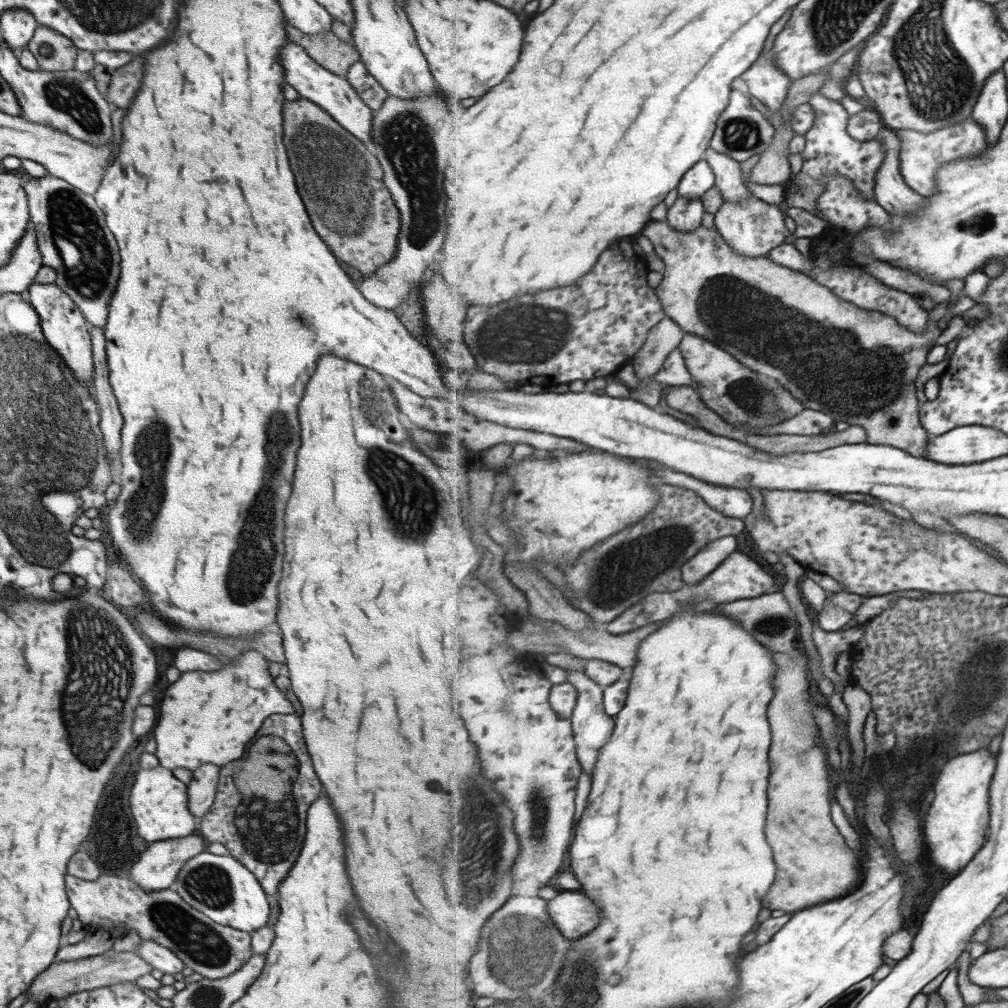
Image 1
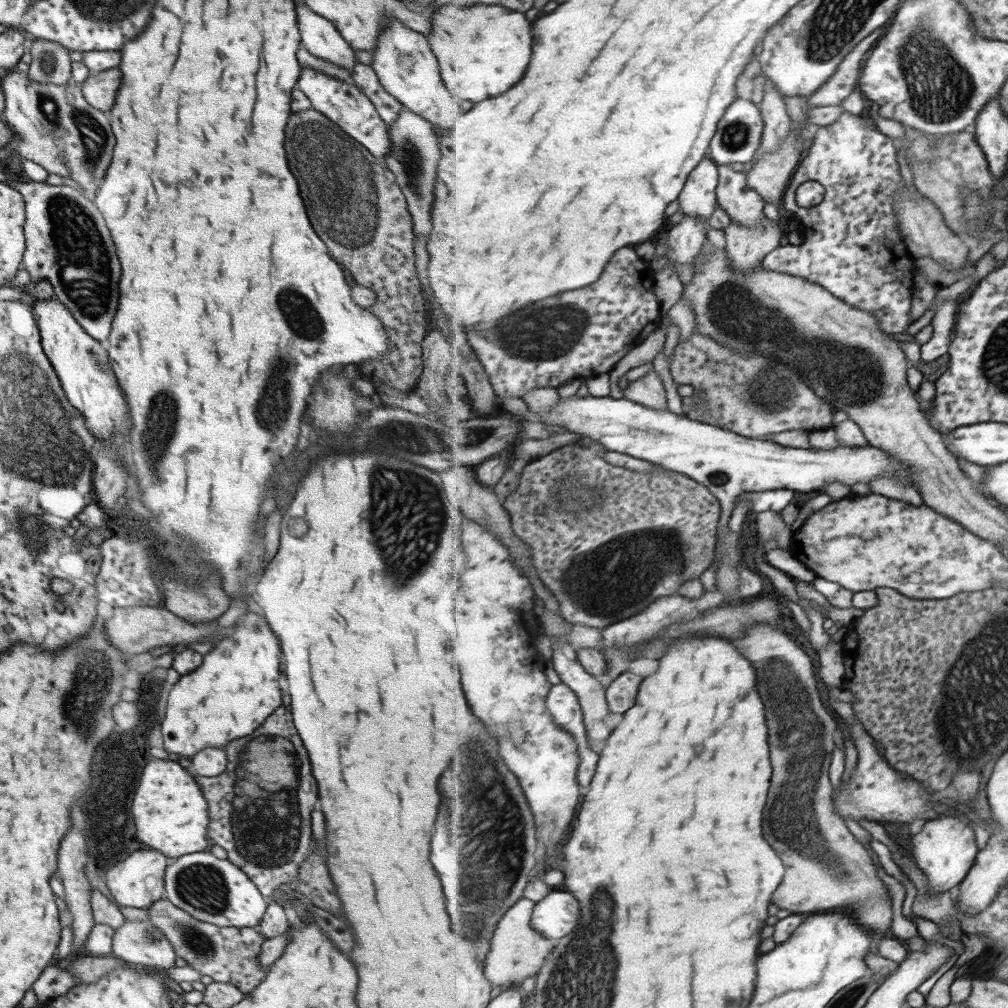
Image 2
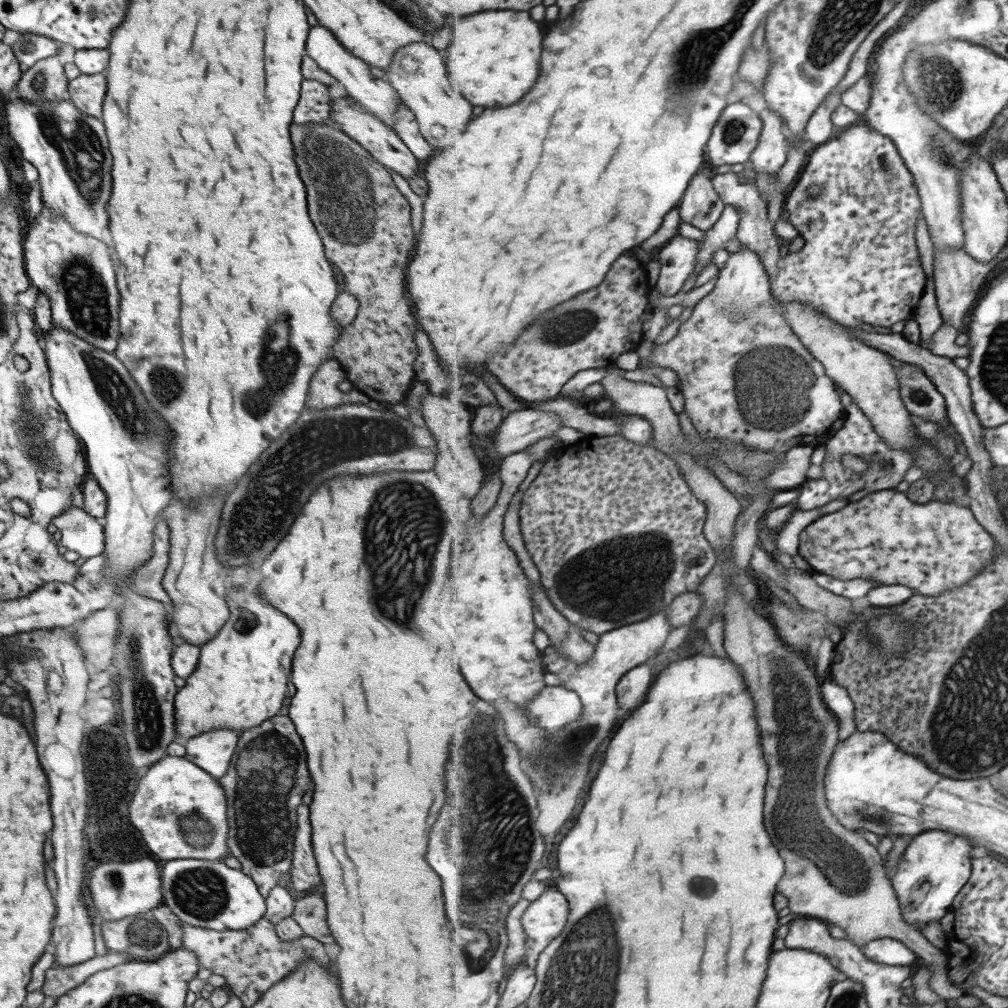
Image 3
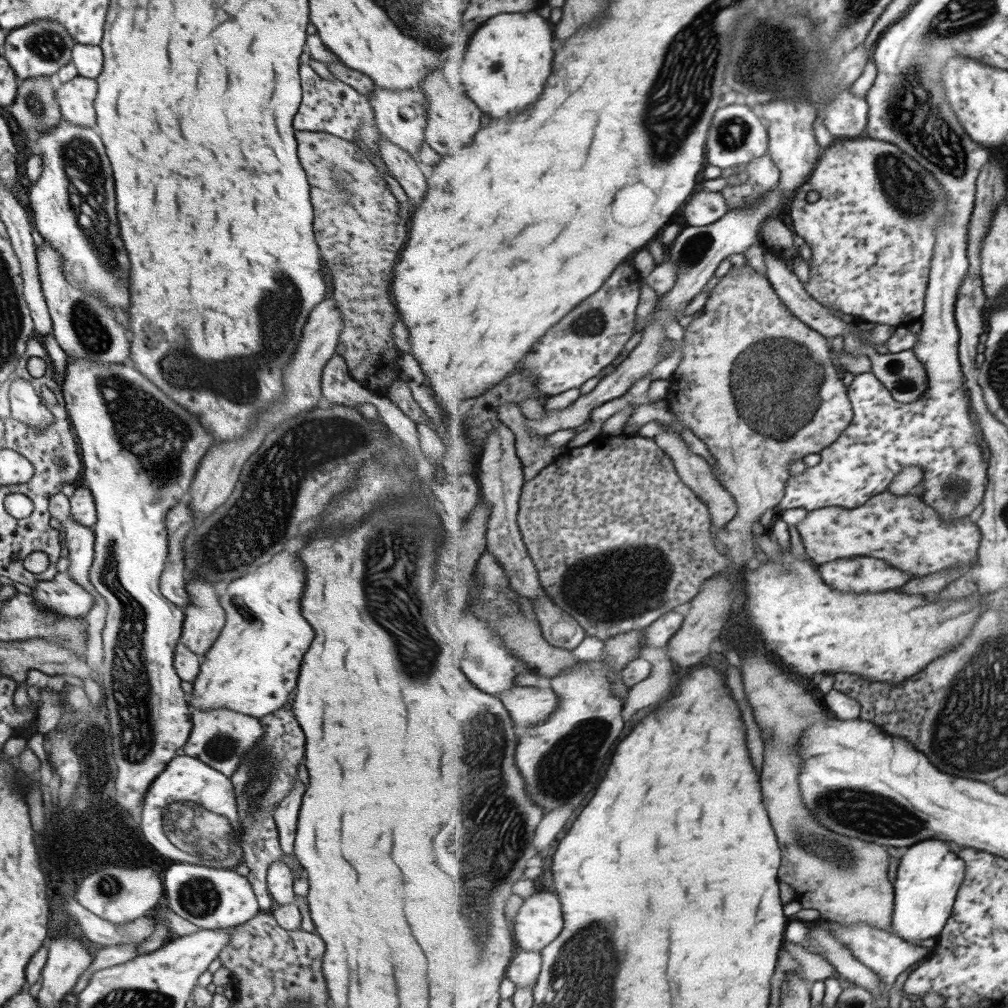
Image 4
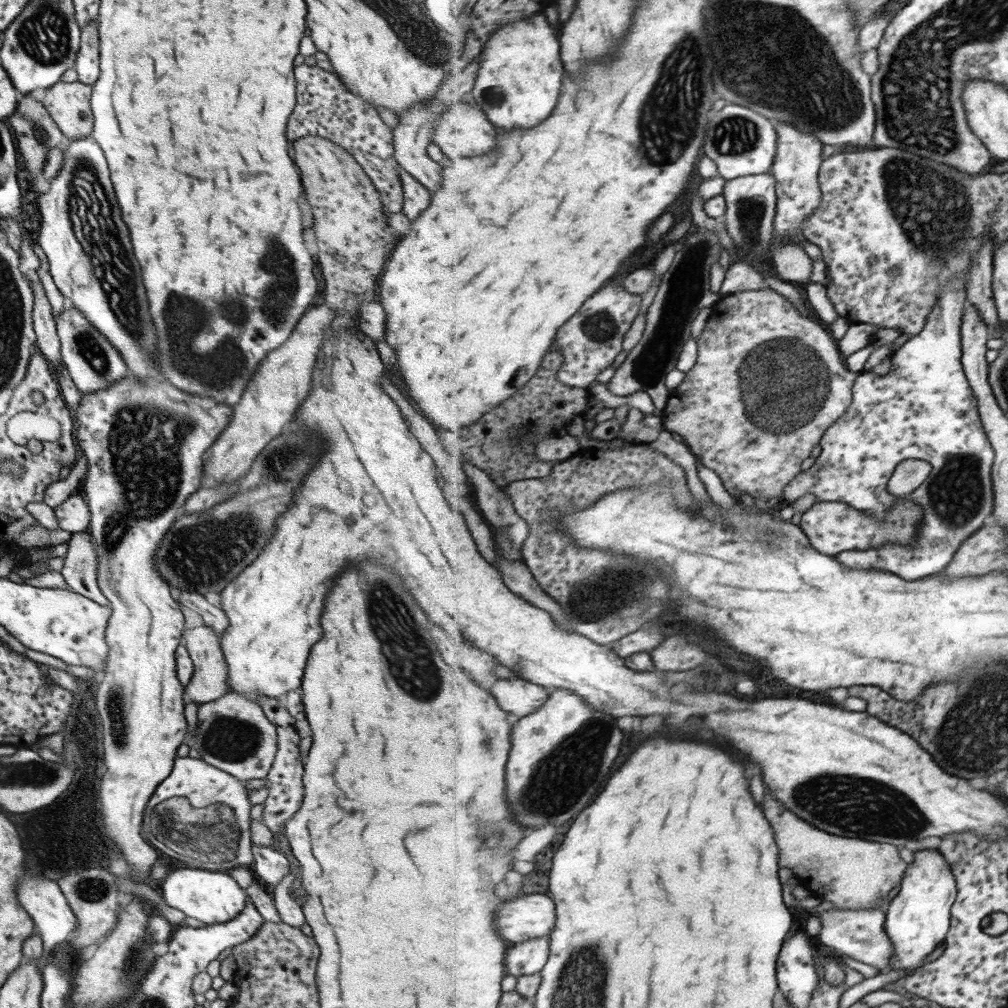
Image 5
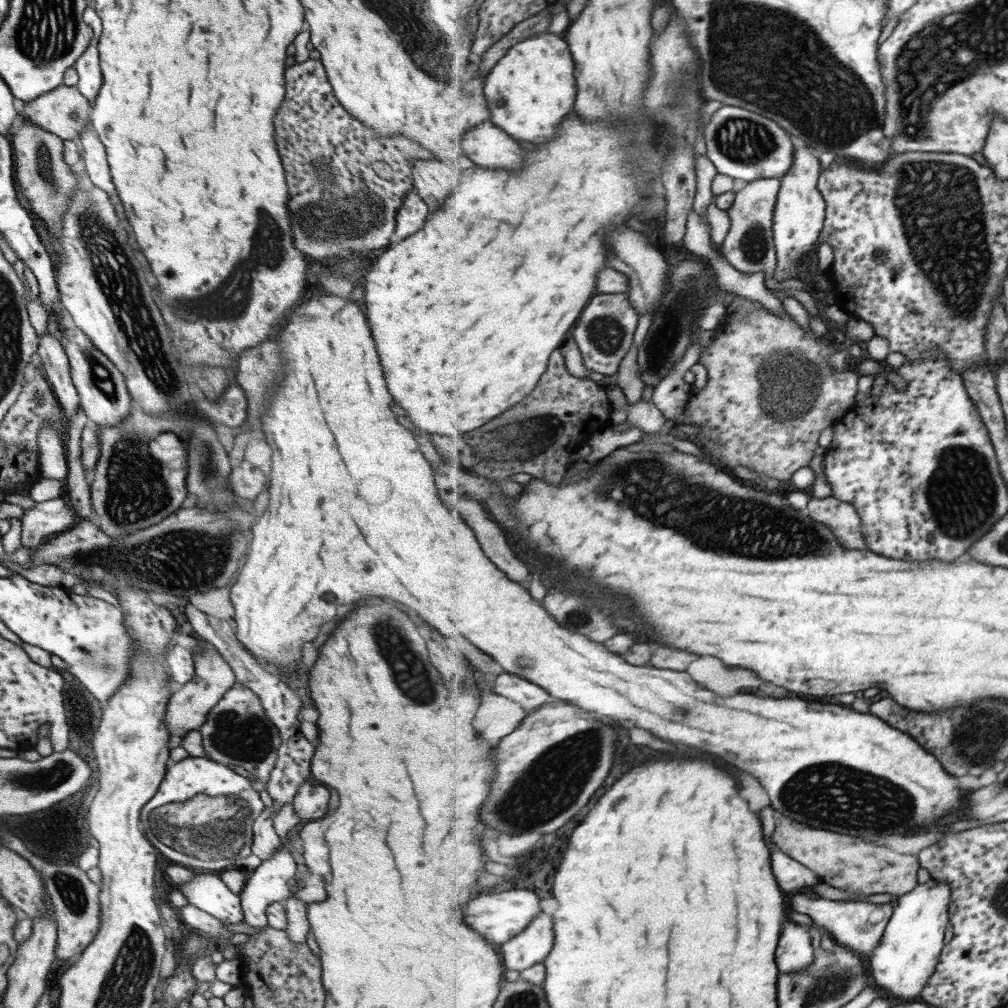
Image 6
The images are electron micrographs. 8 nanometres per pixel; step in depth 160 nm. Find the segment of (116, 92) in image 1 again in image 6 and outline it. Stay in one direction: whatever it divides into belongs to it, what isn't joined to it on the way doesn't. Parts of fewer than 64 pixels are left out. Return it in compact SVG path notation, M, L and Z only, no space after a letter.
M76 85L56 86L55 89L26 102L22 119L31 121L39 129L71 140L90 124L90 102L80 94Z

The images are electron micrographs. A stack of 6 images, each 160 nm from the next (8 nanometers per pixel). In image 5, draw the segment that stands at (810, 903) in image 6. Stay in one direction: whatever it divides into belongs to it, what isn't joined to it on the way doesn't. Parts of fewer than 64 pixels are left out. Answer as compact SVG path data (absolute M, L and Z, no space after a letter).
M875 908L871 910L829 909L819 915L821 930L818 939L826 945L836 948L845 956L876 967L879 972L892 969L895 945L886 931L886 911Z

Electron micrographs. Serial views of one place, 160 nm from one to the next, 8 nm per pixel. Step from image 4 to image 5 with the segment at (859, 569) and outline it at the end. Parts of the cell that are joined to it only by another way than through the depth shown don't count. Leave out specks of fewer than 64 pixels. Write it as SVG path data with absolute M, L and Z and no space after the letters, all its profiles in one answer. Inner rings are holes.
M954 276L951 278L951 282L947 284L946 293L939 298L938 305L935 306L933 313L929 316L929 322L925 326L925 330L919 336L913 338L910 336L909 340L901 347L893 352L893 369L887 373L885 377L878 377L877 374L870 372L861 372L857 377L854 384L854 402L850 406L850 409L833 425L830 429L827 429L825 436L821 441L821 453L815 458L814 461L809 462L804 472L798 474L784 490L783 497L790 504L796 500L803 498L806 494L814 494L819 502L846 502L851 506L854 506L857 510L863 512L869 512L872 517L879 517L884 521L890 516L890 510L897 505L899 499L909 499L921 505L926 512L924 519L920 525L918 537L915 538L915 543L907 547L897 546L897 544L889 544L889 546L875 548L868 551L850 551L839 553L839 562L843 562L845 566L845 554L847 558L851 556L851 564L857 566L857 568L879 568L879 570L891 570L893 574L899 574L901 578L907 578L907 580L919 580L919 578L925 578L925 576L931 576L945 570L947 565L954 560L955 553L958 552L958 548L962 546L972 534L975 534L978 530L981 530L994 518L994 504L996 503L994 493L994 481L993 481L993 468L996 452L994 446L991 444L990 438L988 437L987 431L982 423L982 418L978 408L978 399L975 397L974 390L971 388L970 381L966 375L966 369L962 363L962 316L964 315L965 309L968 307L968 292L965 288L965 278L963 276ZM907 459L921 459L926 460L932 464L932 473L928 476L928 479L917 489L912 492L909 496L899 497L895 494L891 494L888 491L888 484L890 478L893 476L895 469L898 464L901 464Z

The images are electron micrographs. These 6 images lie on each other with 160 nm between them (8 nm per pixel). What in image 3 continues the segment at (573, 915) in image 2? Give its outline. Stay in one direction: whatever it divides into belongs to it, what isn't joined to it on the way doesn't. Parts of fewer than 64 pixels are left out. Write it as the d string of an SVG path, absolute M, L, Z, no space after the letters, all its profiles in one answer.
M549 888L537 900L532 901L523 915L523 926L528 934L528 953L525 965L536 968L540 954L555 940L561 938L570 920L570 902L558 888Z

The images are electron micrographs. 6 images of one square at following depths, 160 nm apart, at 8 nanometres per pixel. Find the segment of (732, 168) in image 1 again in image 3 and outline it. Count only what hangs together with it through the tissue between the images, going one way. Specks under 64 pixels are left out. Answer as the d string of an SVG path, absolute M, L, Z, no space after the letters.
M729 171L728 173L715 174L714 175L714 187L720 194L723 202L726 205L736 206L740 210L741 222L738 230L738 239L743 245L758 252L763 259L763 264L767 274L770 278L777 278L779 274L779 259L781 257L781 244L779 244L779 238L775 235L773 229L774 224L771 222L768 206L762 199L762 194L758 189L758 186L754 182L753 184L744 181L737 176L737 173Z

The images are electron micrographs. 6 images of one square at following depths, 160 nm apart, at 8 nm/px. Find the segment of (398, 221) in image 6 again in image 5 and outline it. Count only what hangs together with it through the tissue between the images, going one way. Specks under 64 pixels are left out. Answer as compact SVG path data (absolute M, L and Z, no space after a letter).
M400 166L398 175L402 186L402 207L403 213L410 222L429 204L430 194L428 190L419 184L406 170Z

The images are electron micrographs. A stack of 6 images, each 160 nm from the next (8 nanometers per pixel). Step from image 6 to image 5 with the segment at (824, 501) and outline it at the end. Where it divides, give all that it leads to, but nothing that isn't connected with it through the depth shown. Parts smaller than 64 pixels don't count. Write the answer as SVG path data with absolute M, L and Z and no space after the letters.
M909 499L897 500L897 505L890 510L890 516L882 521L846 502L816 502L801 517L800 526L806 531L811 543L823 554L837 556L842 552L868 551L885 547L889 542L901 544L901 547L915 543L920 525L924 519L924 508Z

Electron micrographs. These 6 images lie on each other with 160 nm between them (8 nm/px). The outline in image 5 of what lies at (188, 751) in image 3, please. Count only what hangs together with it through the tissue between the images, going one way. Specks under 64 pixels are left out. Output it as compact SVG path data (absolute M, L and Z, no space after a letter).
M227 691L214 701L200 704L196 718L193 737L186 737L183 742L189 747L190 758L225 771L239 782L265 780L276 754L276 730L257 701L253 702L238 692Z

